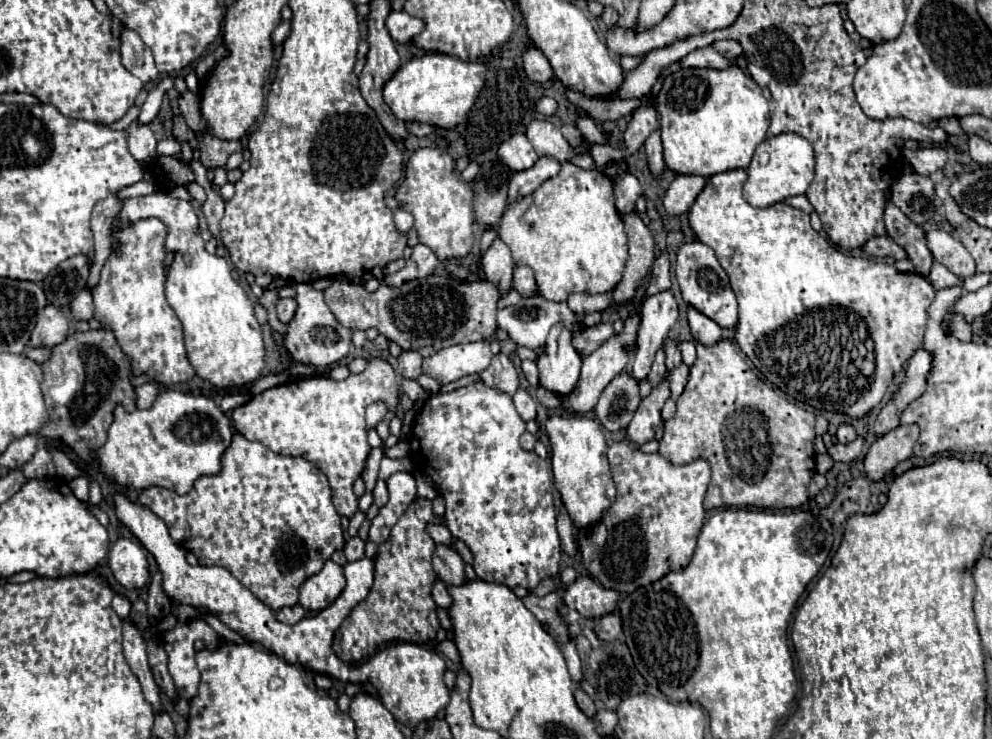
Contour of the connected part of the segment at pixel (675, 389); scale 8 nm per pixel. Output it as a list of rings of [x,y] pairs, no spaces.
[[[681,363],[668,375],[668,383],[670,383],[670,397],[676,401],[680,397],[680,393],[684,391],[684,385],[688,382],[689,367]]]

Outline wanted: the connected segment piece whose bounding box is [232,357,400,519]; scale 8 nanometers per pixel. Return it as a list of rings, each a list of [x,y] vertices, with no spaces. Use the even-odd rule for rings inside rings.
[[[372,357],[366,363],[362,373],[348,375],[346,381],[316,375],[304,377],[296,383],[284,383],[254,395],[248,403],[232,411],[234,429],[246,439],[260,441],[280,455],[304,457],[318,465],[330,481],[338,515],[348,519],[358,511],[358,497],[354,495],[352,485],[360,477],[370,453],[364,411],[370,403],[382,401],[388,411],[396,413],[400,397],[392,365],[378,357]]]

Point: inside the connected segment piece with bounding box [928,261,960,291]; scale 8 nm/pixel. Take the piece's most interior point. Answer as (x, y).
(940, 277)

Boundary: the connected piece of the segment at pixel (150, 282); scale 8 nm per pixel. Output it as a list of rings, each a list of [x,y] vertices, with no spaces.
[[[116,219],[112,223],[112,239],[118,243],[110,257],[106,259],[102,273],[100,273],[100,283],[92,289],[94,297],[94,317],[108,329],[112,329],[118,345],[126,353],[130,361],[130,369],[134,375],[148,375],[150,379],[162,383],[162,385],[174,385],[188,381],[194,377],[194,369],[190,367],[186,359],[186,349],[184,349],[184,335],[182,335],[182,323],[174,309],[168,305],[166,295],[164,295],[164,283],[166,283],[166,269],[164,269],[164,239],[168,233],[168,227],[160,219],[140,219],[134,223],[126,223]]]

